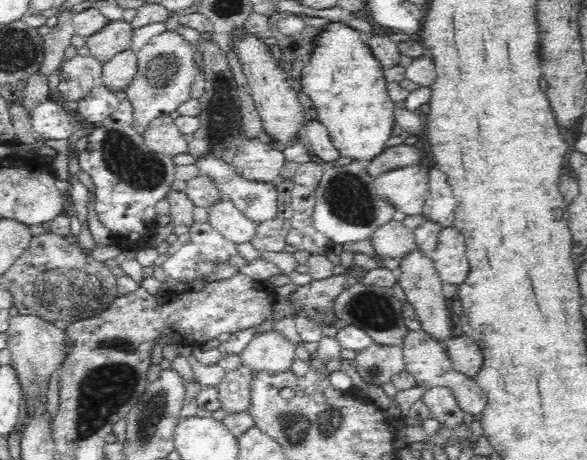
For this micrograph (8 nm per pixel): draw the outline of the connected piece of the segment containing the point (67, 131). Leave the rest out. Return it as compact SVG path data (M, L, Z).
M50 98L36 106L31 117L34 131L45 140L67 140L75 134L76 129L64 108Z

